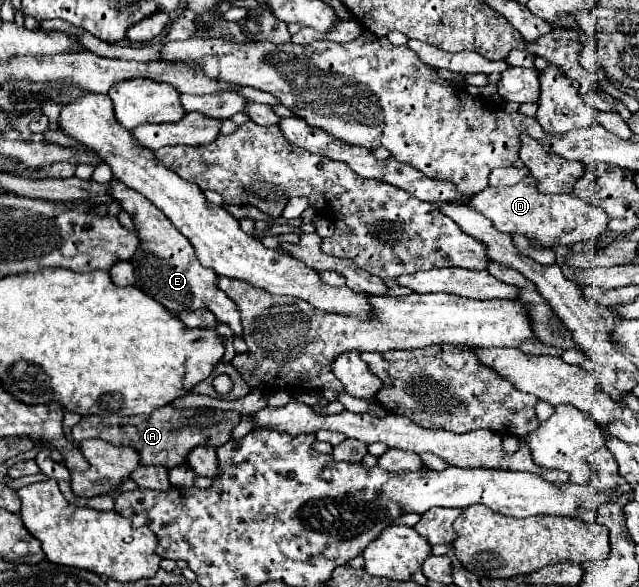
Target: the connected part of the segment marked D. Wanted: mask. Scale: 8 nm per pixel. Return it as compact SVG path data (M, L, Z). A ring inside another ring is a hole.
M526 176L514 186L494 188L488 186L484 192L472 196L470 206L484 214L494 228L508 234L524 234L534 236L542 246L564 246L574 242L588 242L598 238L608 224L608 216L602 208L586 204L582 198L574 194L538 194L538 182L532 176Z

